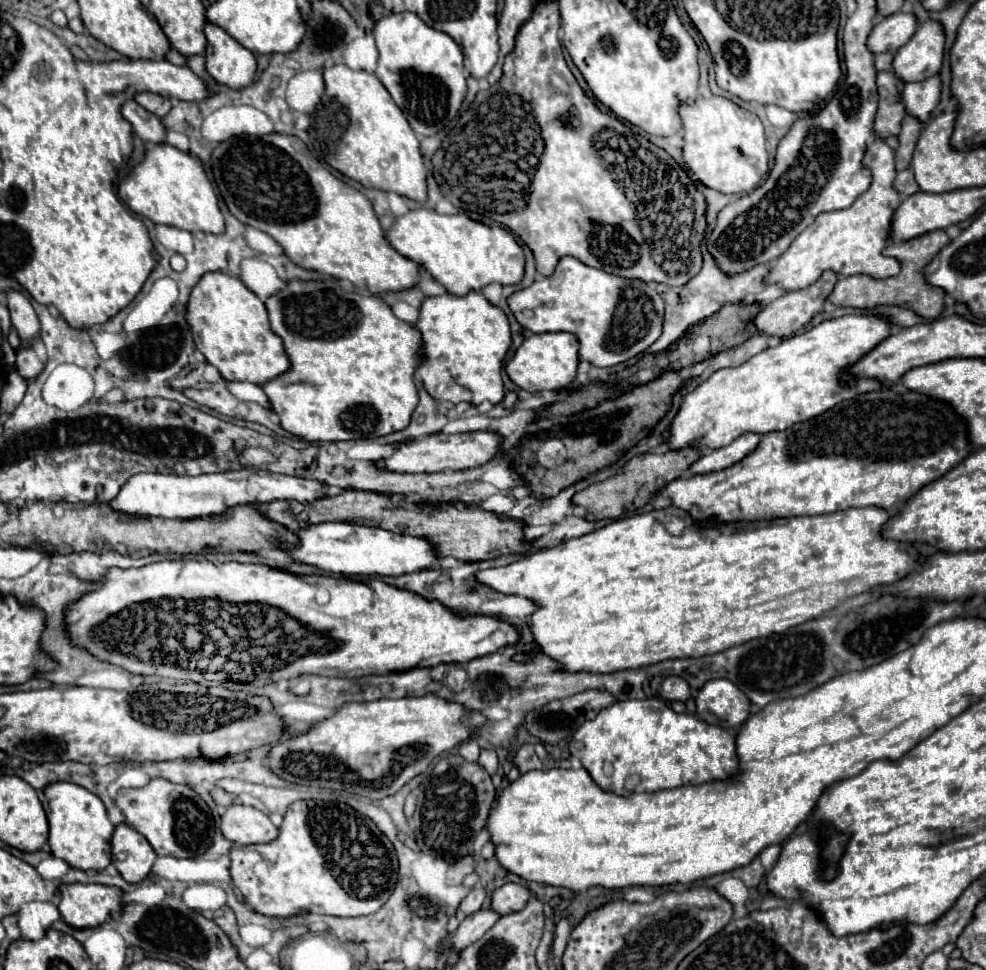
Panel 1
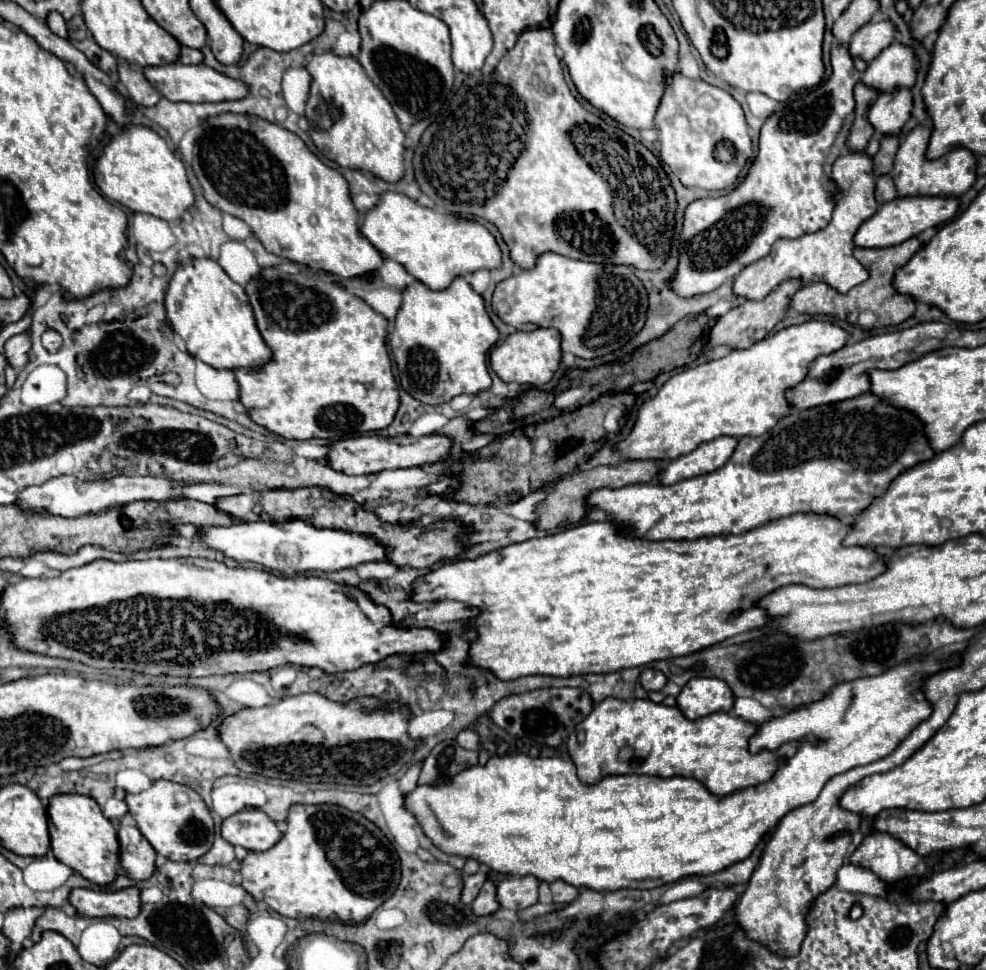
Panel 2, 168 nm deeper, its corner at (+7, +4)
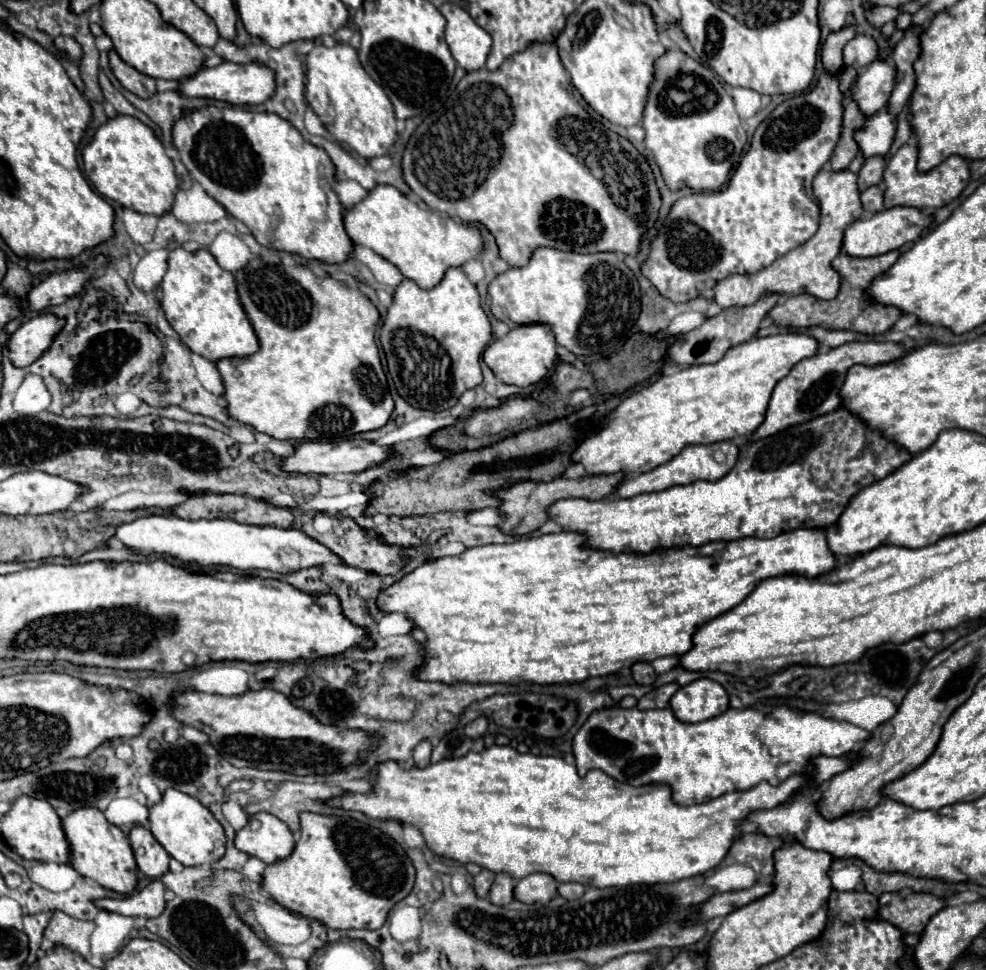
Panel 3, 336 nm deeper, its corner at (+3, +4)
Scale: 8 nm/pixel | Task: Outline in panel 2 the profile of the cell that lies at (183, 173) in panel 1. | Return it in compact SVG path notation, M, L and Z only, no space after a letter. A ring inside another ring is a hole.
M126 125L108 141L94 167L94 183L108 199L118 201L130 211L148 213L164 221L180 219L194 203L182 161L156 131L144 125Z

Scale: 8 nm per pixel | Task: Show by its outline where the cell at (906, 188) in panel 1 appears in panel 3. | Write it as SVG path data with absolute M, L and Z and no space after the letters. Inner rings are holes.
M872 185L862 193L862 205L868 213L878 213L884 209L884 189L882 185Z

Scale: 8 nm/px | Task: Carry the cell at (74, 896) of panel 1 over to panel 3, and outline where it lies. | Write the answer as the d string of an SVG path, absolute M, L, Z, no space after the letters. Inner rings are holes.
M154 879L142 891L122 899L98 899L98 909L130 915L130 917L158 917L164 911L164 885Z

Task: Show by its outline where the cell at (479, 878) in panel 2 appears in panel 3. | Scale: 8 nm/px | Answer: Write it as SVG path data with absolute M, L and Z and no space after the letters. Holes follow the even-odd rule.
M482 869L476 877L474 877L474 891L478 897L488 897L488 891L490 891L490 885L494 881L494 873L488 871L488 869Z

